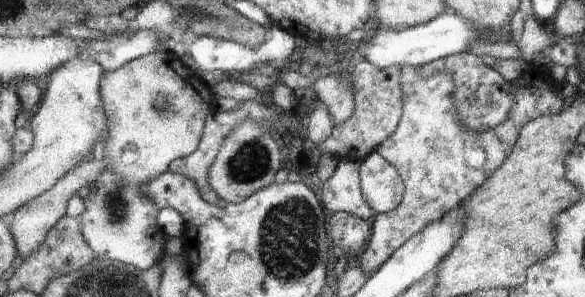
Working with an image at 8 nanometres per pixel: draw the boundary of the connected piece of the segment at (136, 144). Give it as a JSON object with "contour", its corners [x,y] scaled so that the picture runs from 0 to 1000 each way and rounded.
{"contour":[[[274,162],[268,175],[207,219],[200,236],[179,239],[171,269],[171,313],[178,337],[178,367],[186,401],[188,465],[178,519],[179,532],[186,532],[186,549],[171,606],[156,620],[154,650],[144,670],[147,704],[140,721],[142,788],[149,815],[156,825],[156,835],[162,845],[164,862],[171,872],[193,872],[195,879],[231,892],[241,909],[253,912],[256,902],[262,902],[265,889],[272,886],[275,869],[284,855],[285,828],[282,815],[285,811],[285,795],[270,744],[274,707],[270,687],[263,673],[244,657],[243,633],[255,609],[265,606],[270,593],[289,579],[296,542],[330,519],[342,495],[354,397],[368,377],[366,340],[369,327],[362,300],[345,269],[338,246],[321,229],[309,209],[301,182],[282,168],[282,162]]]}

